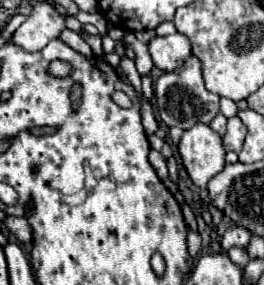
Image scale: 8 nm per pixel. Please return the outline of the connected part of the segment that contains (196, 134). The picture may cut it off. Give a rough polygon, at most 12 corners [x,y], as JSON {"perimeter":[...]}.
{"perimeter":[[203,123],[187,129],[179,155],[205,189],[225,165],[221,137]]}

